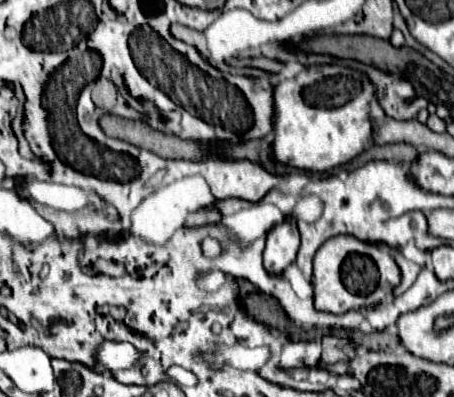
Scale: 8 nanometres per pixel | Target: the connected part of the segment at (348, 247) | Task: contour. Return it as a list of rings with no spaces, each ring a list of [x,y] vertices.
[[[335,236],[327,240],[313,260],[313,288],[315,308],[321,312],[343,314],[349,308],[373,306],[385,298],[401,282],[401,270],[391,254],[375,244],[357,240],[353,236]]]

